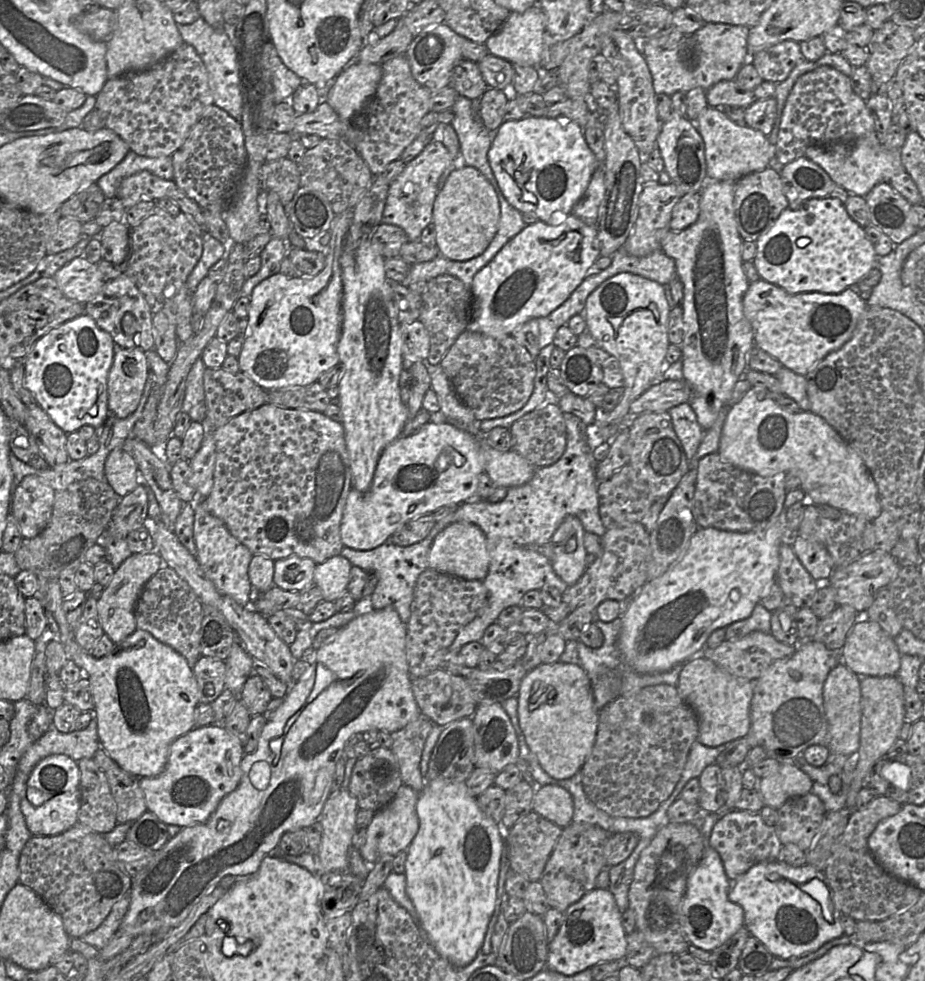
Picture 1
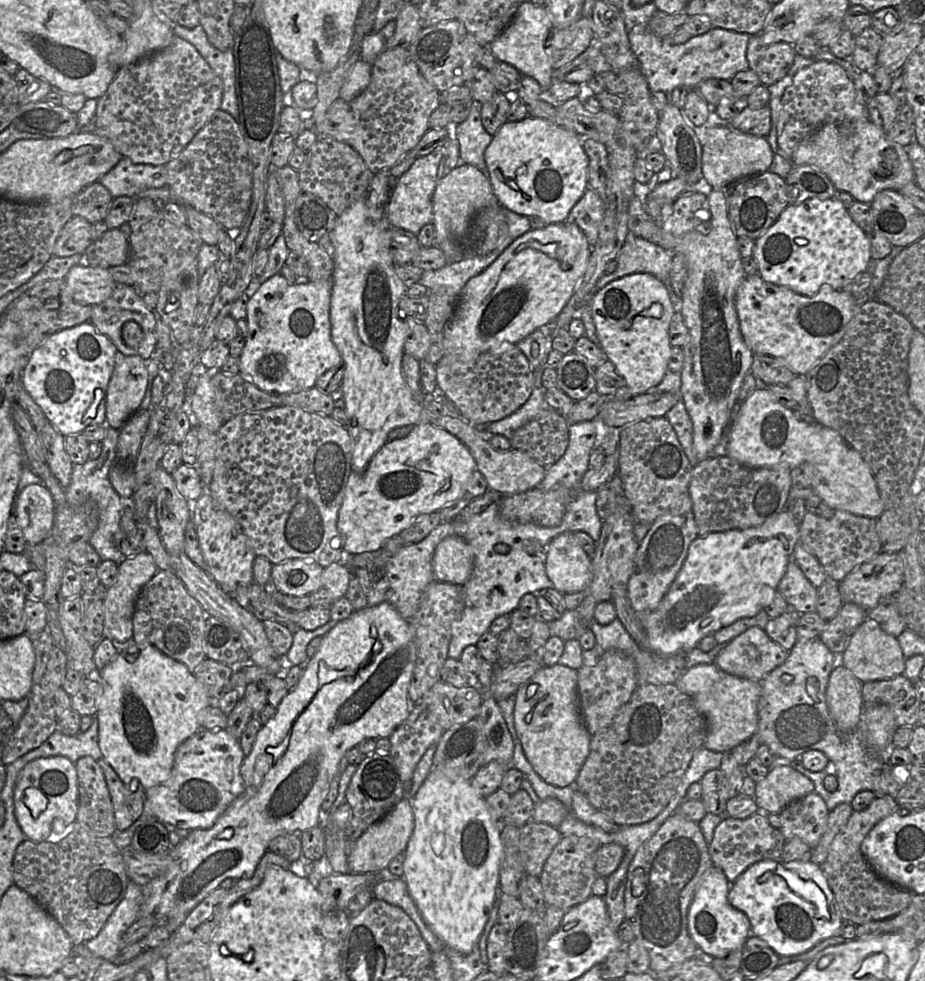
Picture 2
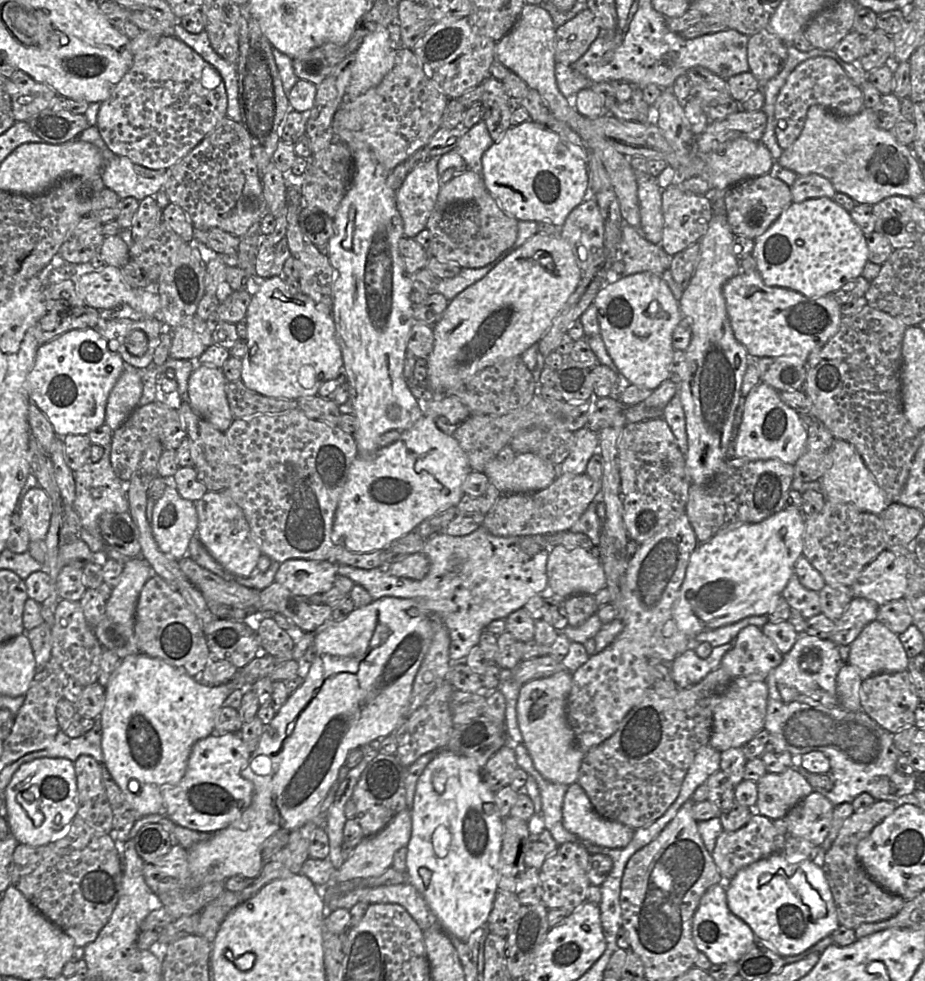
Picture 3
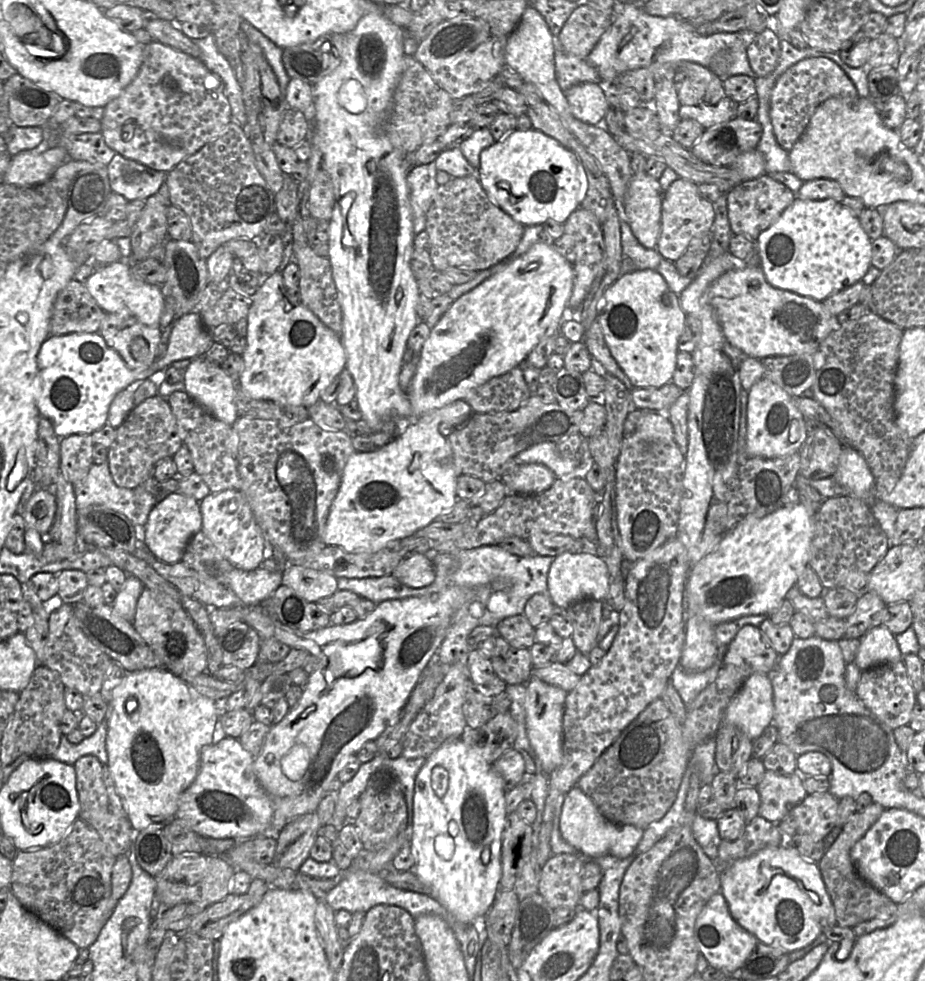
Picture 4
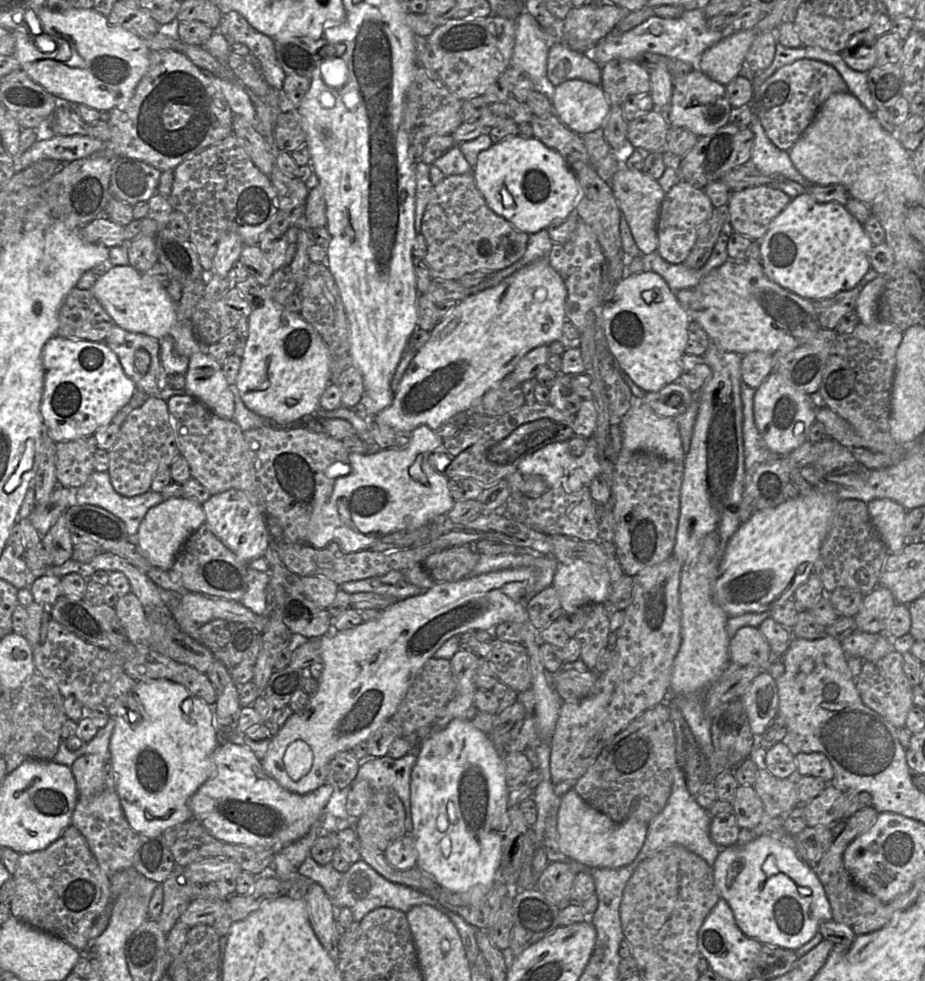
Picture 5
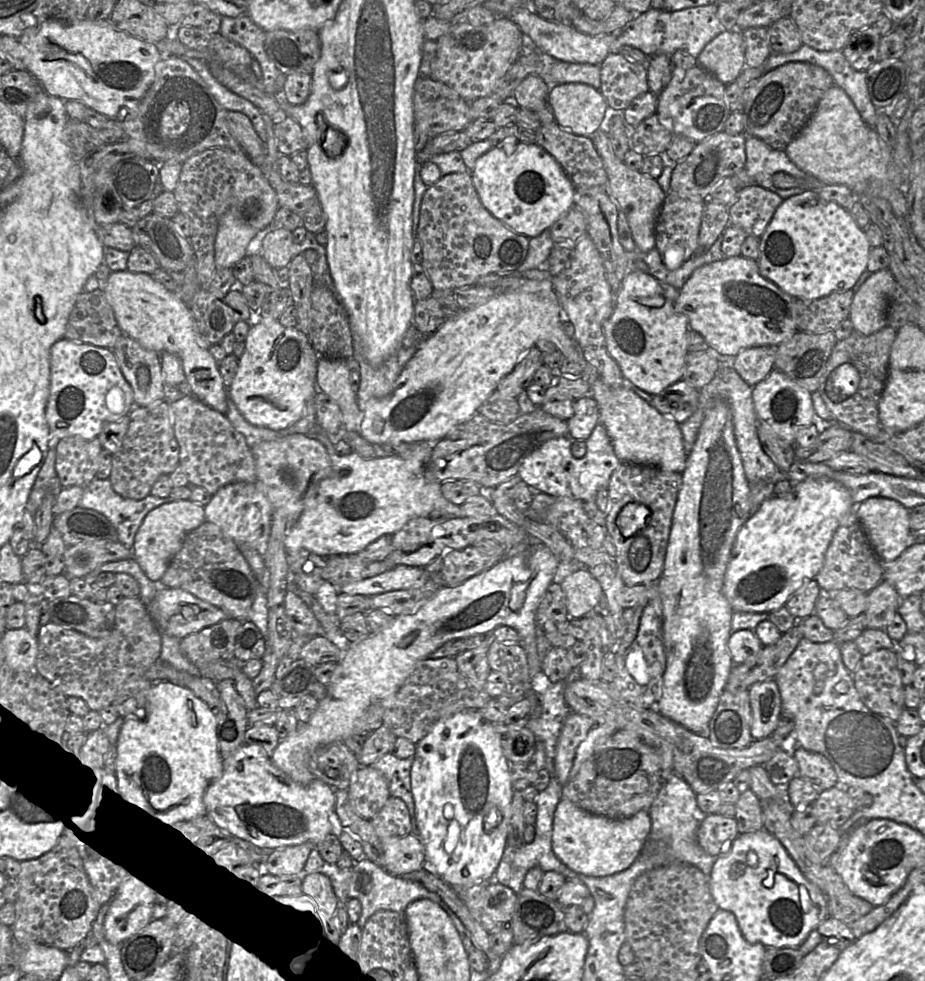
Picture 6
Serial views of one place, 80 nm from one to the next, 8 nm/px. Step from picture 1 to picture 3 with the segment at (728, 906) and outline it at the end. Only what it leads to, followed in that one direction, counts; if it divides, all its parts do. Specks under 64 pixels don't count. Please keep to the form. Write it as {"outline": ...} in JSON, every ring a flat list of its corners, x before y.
{"outline":[[724,884,711,886,702,896,693,916,692,934,697,949,704,953,713,965,738,962,755,941,755,934,749,925,730,911]]}

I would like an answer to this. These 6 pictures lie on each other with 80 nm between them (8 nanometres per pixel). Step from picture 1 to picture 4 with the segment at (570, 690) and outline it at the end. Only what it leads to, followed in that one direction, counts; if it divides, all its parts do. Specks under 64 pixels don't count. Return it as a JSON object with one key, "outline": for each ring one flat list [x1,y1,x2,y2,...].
{"outline":[[535,676,530,677,526,686,525,712,527,735,540,764,540,769,549,776,563,762,562,719,567,692]]}

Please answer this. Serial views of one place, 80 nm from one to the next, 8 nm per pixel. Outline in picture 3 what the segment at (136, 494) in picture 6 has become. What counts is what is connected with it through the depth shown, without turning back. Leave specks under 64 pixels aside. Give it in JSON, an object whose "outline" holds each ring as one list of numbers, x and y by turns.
{"outline":[[157,400,137,407,113,432,110,457,112,468,120,480,128,483,137,470,145,450,153,440,159,440,164,450,175,450,186,436,186,425,177,409]]}

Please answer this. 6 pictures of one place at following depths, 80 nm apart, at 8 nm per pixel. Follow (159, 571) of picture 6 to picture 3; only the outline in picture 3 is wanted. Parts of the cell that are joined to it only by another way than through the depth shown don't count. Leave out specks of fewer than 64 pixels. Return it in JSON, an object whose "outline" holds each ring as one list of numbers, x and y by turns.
{"outline":[[170,482,153,509,151,528,158,547,168,557,179,561,187,555,197,527,195,502,181,497]]}

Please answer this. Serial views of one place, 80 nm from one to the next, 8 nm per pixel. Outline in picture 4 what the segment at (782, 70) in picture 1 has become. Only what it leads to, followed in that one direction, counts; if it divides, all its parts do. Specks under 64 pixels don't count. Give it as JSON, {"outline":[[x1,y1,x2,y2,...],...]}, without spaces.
{"outline":[[769,26,748,45,747,58,756,77,767,76,776,68,781,53,780,40,774,26]]}

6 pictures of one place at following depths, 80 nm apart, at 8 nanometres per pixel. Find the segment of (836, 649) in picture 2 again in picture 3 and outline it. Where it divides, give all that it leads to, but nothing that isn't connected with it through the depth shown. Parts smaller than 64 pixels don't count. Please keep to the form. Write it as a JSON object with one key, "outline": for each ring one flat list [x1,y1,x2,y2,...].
{"outline":[[853,598,844,614,834,621,829,640,837,646,850,645,869,623,876,620,878,609,879,605,872,600]]}

